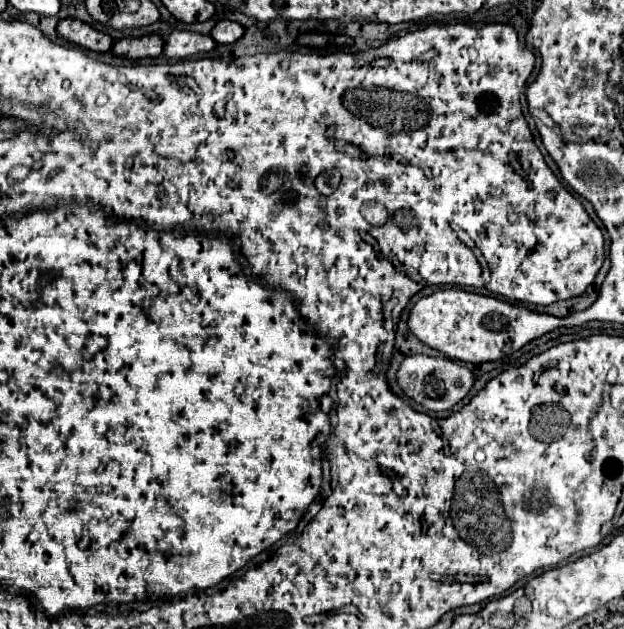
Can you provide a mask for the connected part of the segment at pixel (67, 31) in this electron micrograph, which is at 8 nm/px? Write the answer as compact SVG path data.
M73 18L61 20L57 24L57 34L61 38L65 38L67 42L73 42L73 44L77 44L81 48L87 48L91 52L97 52L97 54L109 52L111 44L113 44L113 40L107 34L97 32L89 24L81 22L81 20L73 20Z

